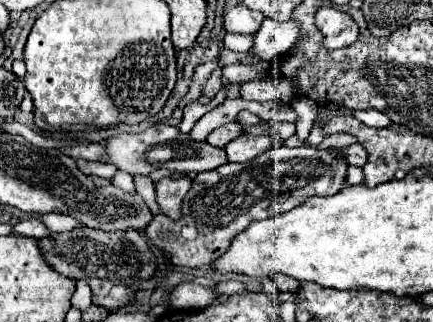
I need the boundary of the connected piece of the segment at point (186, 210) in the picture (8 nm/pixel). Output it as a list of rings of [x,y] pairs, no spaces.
[[[310,145],[302,147],[270,147],[268,151],[260,153],[248,163],[226,163],[214,171],[198,173],[192,179],[192,189],[188,191],[184,205],[182,205],[182,219],[172,221],[166,215],[156,215],[150,225],[146,227],[148,237],[152,243],[170,257],[172,265],[186,265],[186,267],[202,267],[206,263],[214,263],[232,243],[232,237],[236,237],[240,231],[250,225],[250,221],[274,217],[278,213],[290,211],[296,205],[302,203],[302,199],[312,195],[336,195],[340,189],[346,187],[346,171],[348,171],[348,159],[342,153],[336,153],[334,149],[316,149]]]

